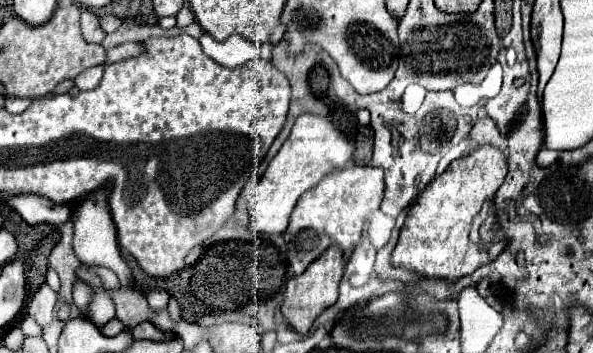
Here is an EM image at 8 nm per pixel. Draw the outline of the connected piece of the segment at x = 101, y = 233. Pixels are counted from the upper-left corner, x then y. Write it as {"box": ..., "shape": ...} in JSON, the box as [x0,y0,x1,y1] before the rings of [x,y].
{"box":[73,191,131,287],"shape":[[[97,191],[91,193],[89,199],[85,199],[77,211],[73,213],[73,223],[75,223],[75,237],[73,237],[73,249],[75,255],[79,257],[79,261],[83,265],[109,267],[117,273],[119,281],[123,287],[127,287],[131,283],[131,269],[127,267],[127,263],[123,261],[123,257],[119,255],[119,245],[117,245],[117,237],[115,237],[115,227],[111,221],[111,215],[107,211],[107,191]]]}

